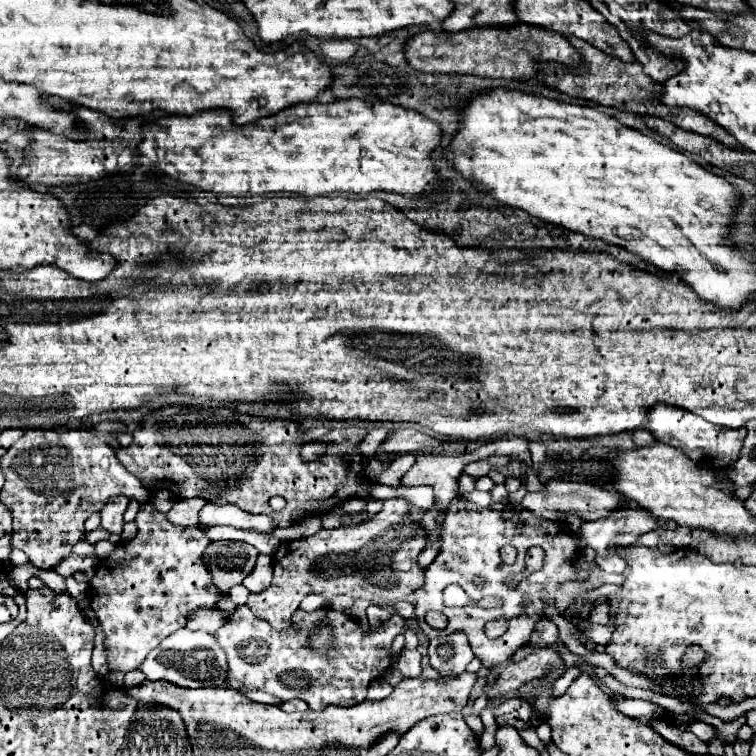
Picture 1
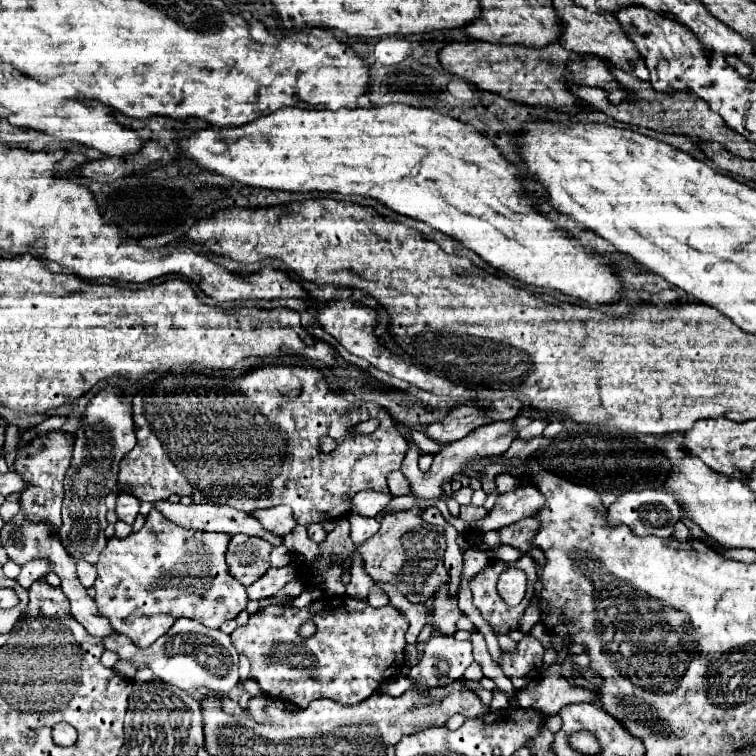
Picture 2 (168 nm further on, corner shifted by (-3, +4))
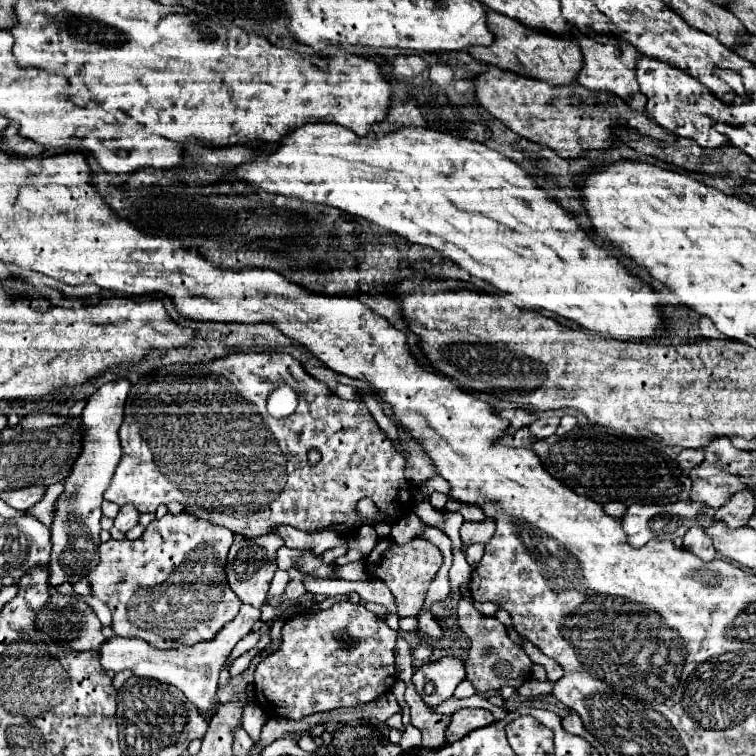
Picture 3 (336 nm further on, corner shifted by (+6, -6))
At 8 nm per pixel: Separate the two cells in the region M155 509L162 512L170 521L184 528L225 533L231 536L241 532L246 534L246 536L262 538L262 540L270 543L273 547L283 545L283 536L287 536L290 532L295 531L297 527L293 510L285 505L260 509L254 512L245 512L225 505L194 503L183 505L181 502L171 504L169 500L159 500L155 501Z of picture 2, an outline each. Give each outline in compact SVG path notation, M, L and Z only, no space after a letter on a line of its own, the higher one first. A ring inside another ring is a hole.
M169 500L155 501L155 509L162 512L164 516L179 526L193 530L202 530L216 533L225 533L231 536L235 534L246 534L246 536L256 536L262 538L271 546L277 547L283 545L283 537L280 537L273 532L269 532L268 529L263 528L262 524L251 514L251 512L245 512L243 510L236 509L234 507L225 505L214 504L194 504L183 505L181 502L170 503Z
M285 505L256 510L251 514L257 518L263 528L280 537L287 536L297 527L293 510Z

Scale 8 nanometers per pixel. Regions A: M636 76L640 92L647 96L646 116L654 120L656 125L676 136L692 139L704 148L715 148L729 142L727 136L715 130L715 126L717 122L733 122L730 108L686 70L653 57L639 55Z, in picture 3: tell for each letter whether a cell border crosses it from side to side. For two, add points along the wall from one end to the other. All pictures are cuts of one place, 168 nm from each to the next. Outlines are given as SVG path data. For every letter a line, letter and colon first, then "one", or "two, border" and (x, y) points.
A: one

